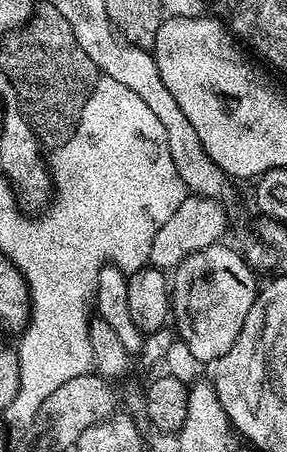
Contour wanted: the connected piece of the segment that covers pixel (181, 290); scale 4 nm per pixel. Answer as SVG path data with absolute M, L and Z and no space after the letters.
M227 244L200 248L172 271L170 309L177 337L188 346L199 364L212 364L236 344L240 328L260 289L255 271Z

